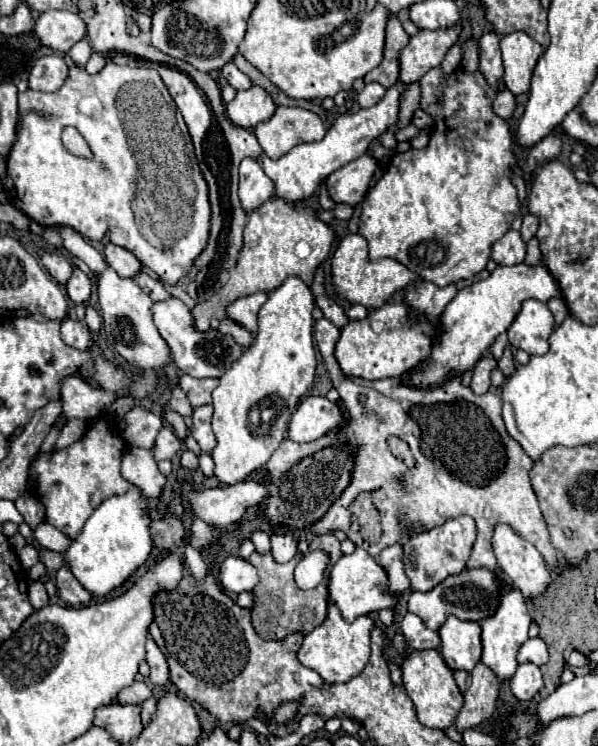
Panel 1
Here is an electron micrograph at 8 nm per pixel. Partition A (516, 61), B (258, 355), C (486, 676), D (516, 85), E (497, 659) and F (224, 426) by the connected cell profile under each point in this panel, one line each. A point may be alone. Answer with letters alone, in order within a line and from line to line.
A D
B F
C
E

